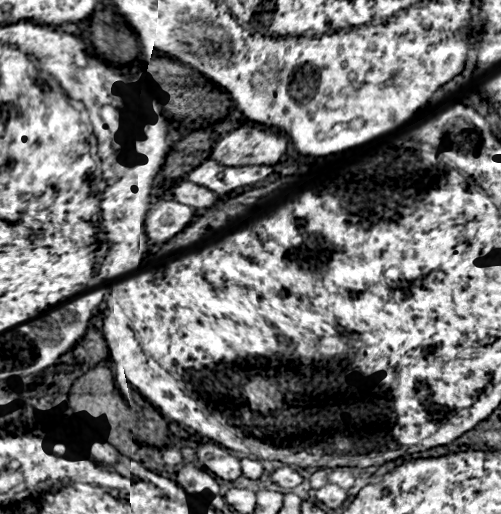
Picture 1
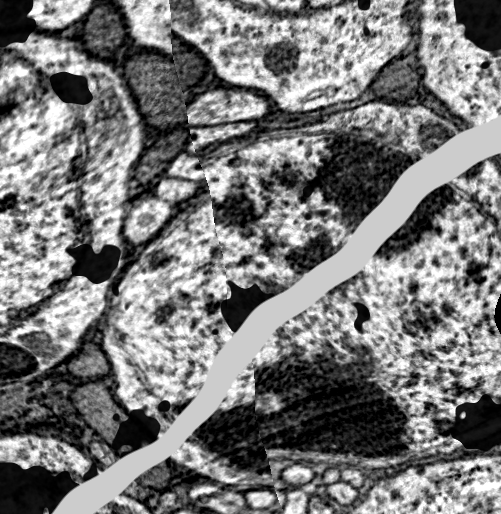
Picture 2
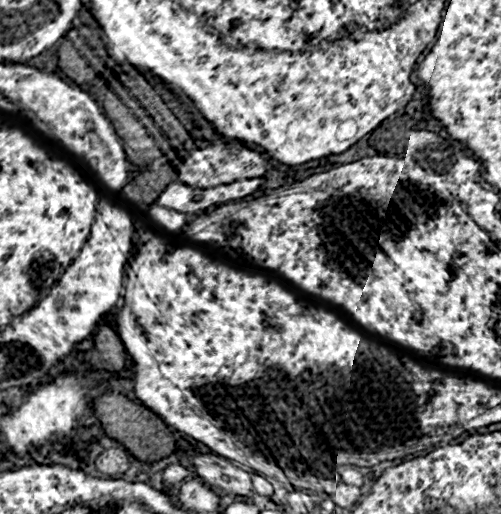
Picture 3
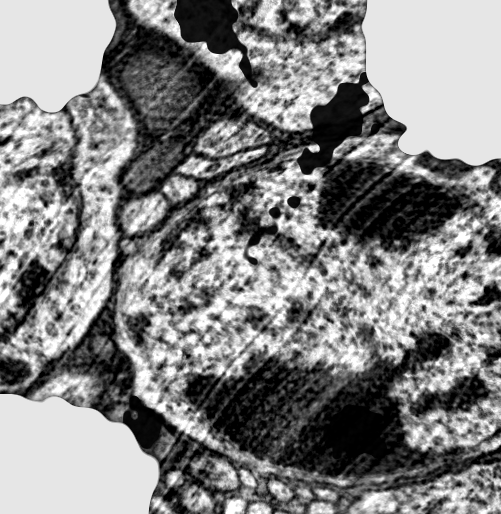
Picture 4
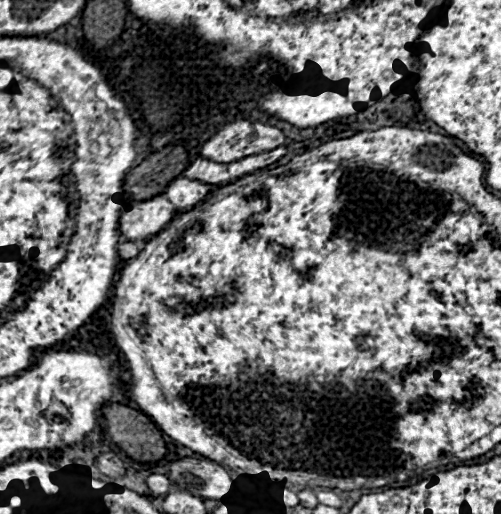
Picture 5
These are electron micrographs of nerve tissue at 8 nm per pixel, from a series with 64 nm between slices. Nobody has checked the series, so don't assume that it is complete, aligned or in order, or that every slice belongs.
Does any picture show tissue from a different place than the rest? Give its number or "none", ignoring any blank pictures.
none

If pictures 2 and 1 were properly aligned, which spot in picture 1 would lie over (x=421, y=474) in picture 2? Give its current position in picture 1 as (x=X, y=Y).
(x=414, y=468)

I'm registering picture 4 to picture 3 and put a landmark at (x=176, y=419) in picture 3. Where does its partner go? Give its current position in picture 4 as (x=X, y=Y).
(x=176, y=420)

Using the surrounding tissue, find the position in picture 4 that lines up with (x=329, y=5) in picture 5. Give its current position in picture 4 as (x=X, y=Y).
(x=318, y=22)

